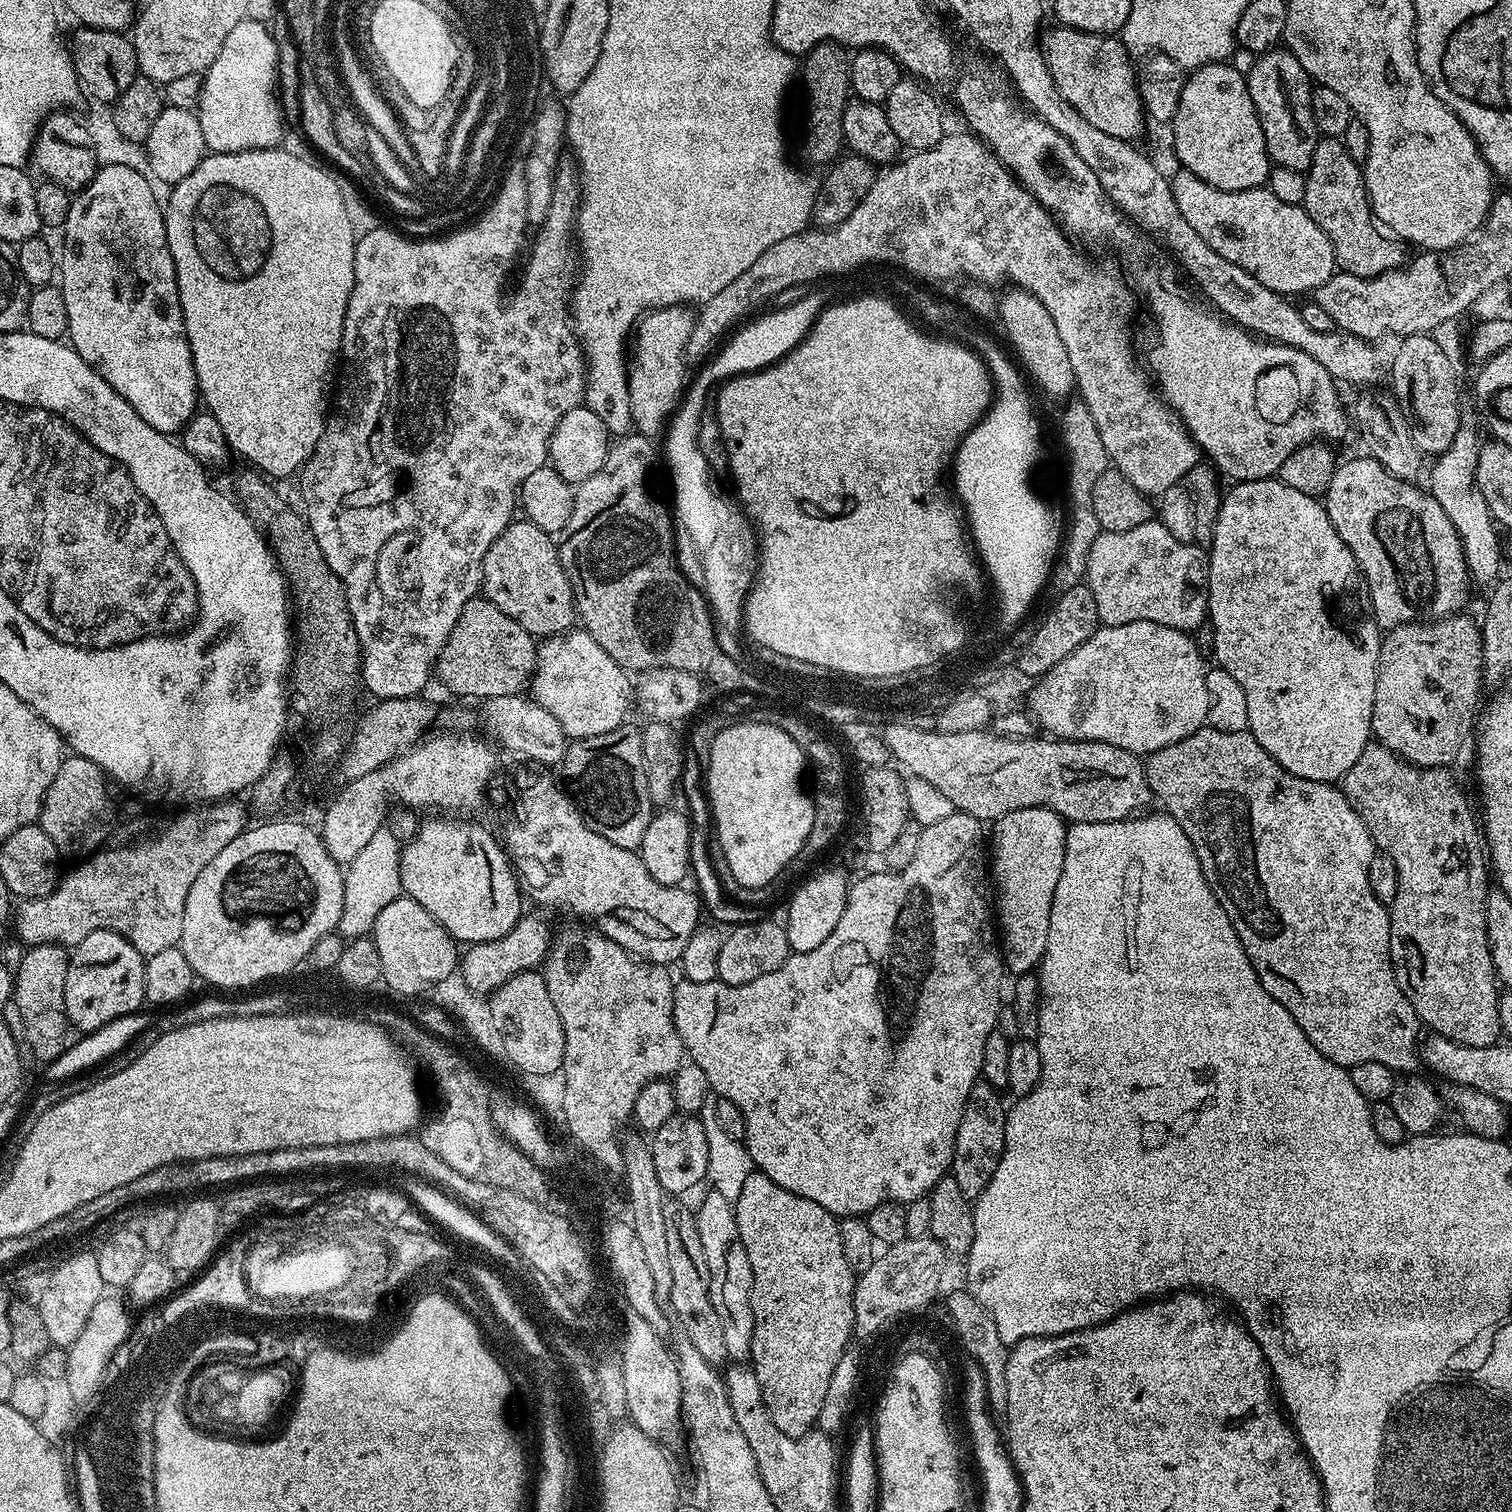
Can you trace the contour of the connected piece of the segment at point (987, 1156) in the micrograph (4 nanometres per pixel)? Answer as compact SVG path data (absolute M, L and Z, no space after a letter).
M978 1082L970 1090L970 1098L966 1098L962 1122L958 1122L950 1174L954 1182L958 1182L962 1194L973 1202L980 1197L982 1190L986 1190L990 1178L994 1178L994 1170L998 1170L1002 1158L1006 1104L1000 1101L1000 1096L1001 1093L989 1083Z

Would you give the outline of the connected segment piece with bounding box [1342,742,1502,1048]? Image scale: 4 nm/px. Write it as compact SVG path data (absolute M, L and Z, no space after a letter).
M1370 742L1358 754L1358 762L1350 766L1350 770L1342 781L1344 797L1352 803L1352 809L1360 815L1362 822L1370 830L1372 840L1377 849L1383 855L1388 856L1394 862L1398 870L1398 894L1390 906L1392 917L1392 929L1390 930L1390 954L1392 955L1392 968L1396 972L1396 981L1406 994L1406 998L1414 1006L1414 1010L1420 1015L1421 1025L1428 1024L1433 1033L1445 1036L1454 1041L1455 1044L1465 1044L1471 1048L1481 1048L1497 1043L1501 1039L1500 1031L1500 992L1496 971L1492 965L1492 955L1488 945L1488 923L1486 922L1486 902L1490 891L1490 868L1486 863L1486 848L1482 843L1482 832L1478 827L1478 820L1472 817L1472 808L1464 797L1462 789L1456 785L1456 780L1451 776L1447 767L1443 768L1419 768L1417 764L1409 764L1407 760L1396 756L1385 744Z

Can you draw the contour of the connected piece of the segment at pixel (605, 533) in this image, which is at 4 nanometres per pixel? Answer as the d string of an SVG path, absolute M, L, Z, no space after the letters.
M625 434L619 439L615 441L609 447L608 457L606 458L606 462L600 469L598 470L598 474L594 474L590 478L586 478L579 484L579 486L575 489L576 497L574 498L574 514L570 514L570 522L565 526L563 530L562 539L559 541L558 547L560 549L560 561L562 562L562 566L566 570L566 578L570 578L570 586L572 587L572 593L574 594L574 598L576 599L576 615L578 617L579 623L582 625L584 631L590 633L594 640L598 642L598 645L602 646L602 649L606 650L607 654L610 654L614 662L618 663L627 670L629 673L636 674L636 672L640 672L639 674L647 674L652 671L653 668L673 668L674 670L682 670L683 672L693 672L695 668L698 668L702 664L707 664L708 659L712 656L712 642L716 639L717 629L714 627L714 617L702 595L701 589L697 587L697 585L691 584L687 578L684 577L682 573L680 573L680 565L676 562L676 549L674 547L674 532L672 536L672 524L674 528L674 516L670 511L669 505L668 508L663 504L662 501L659 500L658 497L652 493L652 488L648 485L648 479L652 476L652 467L656 464L656 452L658 456L658 448L656 448L651 439L646 436L641 436L639 434Z

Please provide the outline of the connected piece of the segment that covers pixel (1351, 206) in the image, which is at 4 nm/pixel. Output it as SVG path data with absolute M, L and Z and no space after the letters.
M1334 136L1317 139L1304 181L1306 198L1302 207L1330 238L1339 271L1355 276L1377 276L1391 272L1405 263L1405 245L1378 227L1368 204L1368 193L1364 190L1361 165L1350 158L1350 154L1344 149L1343 139Z

